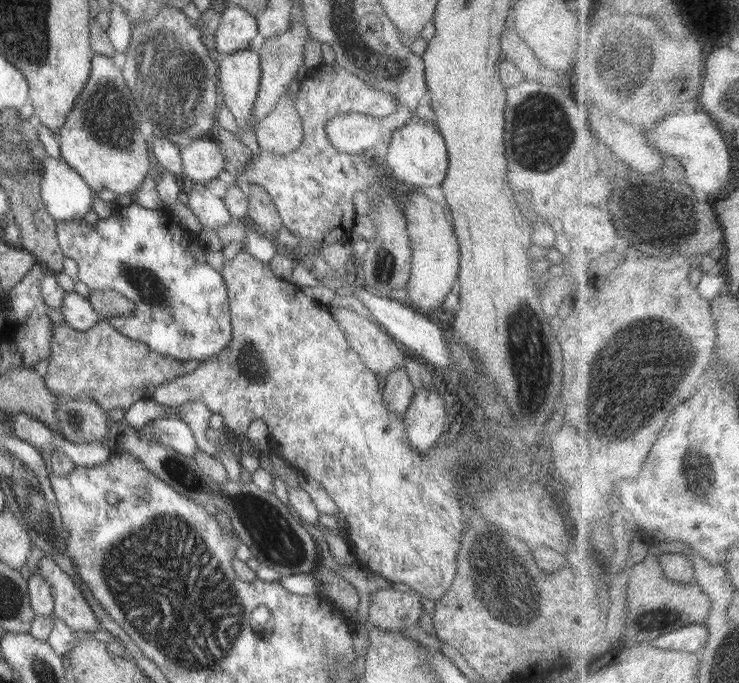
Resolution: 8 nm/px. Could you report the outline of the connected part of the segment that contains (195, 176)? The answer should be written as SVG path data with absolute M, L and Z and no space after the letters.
M213 136L194 139L191 144L181 148L180 152L184 175L191 178L197 187L203 187L226 170L222 146Z

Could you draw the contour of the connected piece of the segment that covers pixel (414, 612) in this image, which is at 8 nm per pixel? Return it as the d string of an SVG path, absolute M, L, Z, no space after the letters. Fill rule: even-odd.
M372 587L368 620L382 631L404 632L417 625L422 609L422 594L414 589L400 592L398 589Z

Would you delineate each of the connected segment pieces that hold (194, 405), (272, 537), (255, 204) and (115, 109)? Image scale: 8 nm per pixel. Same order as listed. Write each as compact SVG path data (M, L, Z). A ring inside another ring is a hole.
M192 400L182 404L179 408L178 418L190 426L196 437L198 448L220 459L218 458L218 450L215 443L210 442L205 434L212 416L212 412L206 407L206 404L203 404L201 401Z
M109 418L108 434L103 440L110 445L110 457L120 451L128 451L182 496L198 503L214 504L219 512L226 512L234 533L240 537L240 542L248 546L260 565L278 571L282 577L314 572L318 563L318 550L321 548L317 536L309 526L296 521L286 505L272 491L260 490L253 481L236 483L228 479L219 485L200 470L194 457L180 454L170 447L150 440L148 436L144 436L143 430L136 430L125 421L115 422Z
M252 184L247 195L250 208L246 221L256 222L270 237L276 236L283 224L268 191L263 186Z
M94 54L86 86L82 88L80 96L76 98L74 108L66 116L67 121L64 126L55 133L59 138L60 158L75 168L94 192L108 189L117 195L130 195L140 188L151 168L150 150L148 150L146 137L136 124L140 120L140 114L130 94L130 88L126 86L125 78L122 78L122 75L127 74L124 69L119 70L119 64L111 58Z

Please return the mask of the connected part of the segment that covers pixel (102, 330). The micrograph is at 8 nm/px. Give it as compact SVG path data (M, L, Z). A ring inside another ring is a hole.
M106 318L81 332L66 323L51 328L50 355L44 385L62 399L93 400L105 411L126 409L138 400L151 399L156 386L184 376L180 361L162 357L143 343L117 332Z

